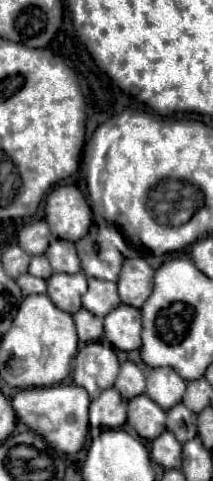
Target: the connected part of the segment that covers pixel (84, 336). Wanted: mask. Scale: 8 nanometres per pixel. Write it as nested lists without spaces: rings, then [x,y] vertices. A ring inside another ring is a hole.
[[[79,309],[75,315],[75,325],[77,325],[77,335],[79,341],[83,343],[91,343],[91,341],[99,341],[103,337],[103,319],[93,315],[87,309]]]

